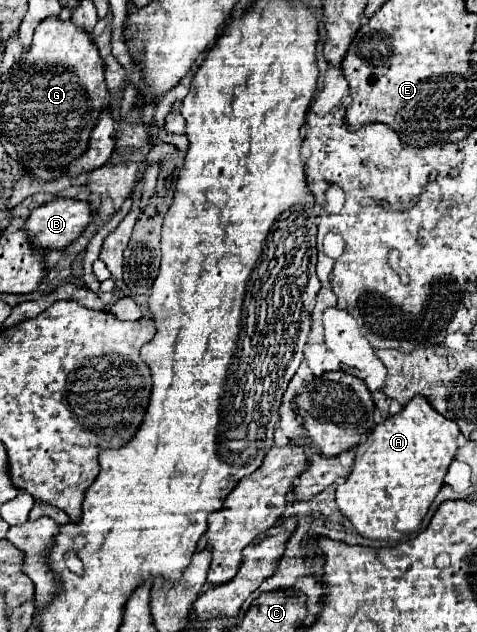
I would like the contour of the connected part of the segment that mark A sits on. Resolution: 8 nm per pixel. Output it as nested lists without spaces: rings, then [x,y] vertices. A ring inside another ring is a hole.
[[[413,397],[399,415],[393,415],[379,423],[365,443],[357,445],[355,465],[343,485],[337,487],[339,511],[355,525],[359,535],[367,539],[391,539],[399,541],[411,533],[417,533],[423,517],[427,515],[437,491],[443,487],[443,477],[455,459],[459,427],[455,421],[439,415],[425,397]]]

